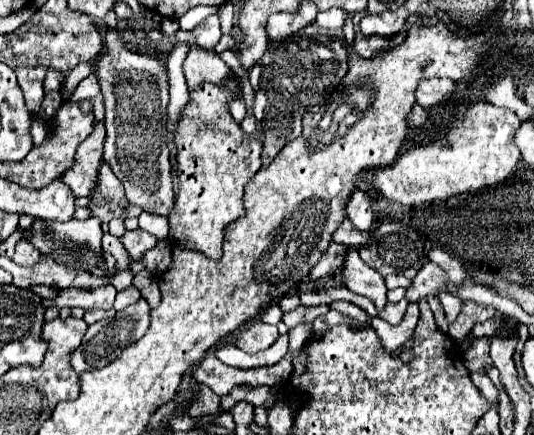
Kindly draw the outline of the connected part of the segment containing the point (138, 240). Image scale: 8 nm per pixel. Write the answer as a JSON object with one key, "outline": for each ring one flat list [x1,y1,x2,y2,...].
{"outline":[[136,229,136,231,126,231,126,235,122,235,120,241,124,243,124,247,126,247,126,251,130,253,132,259,138,259,140,255,144,255,144,251,152,249,152,247,158,243,158,239,156,239,154,235,144,233,144,231,140,231,140,229]]}

